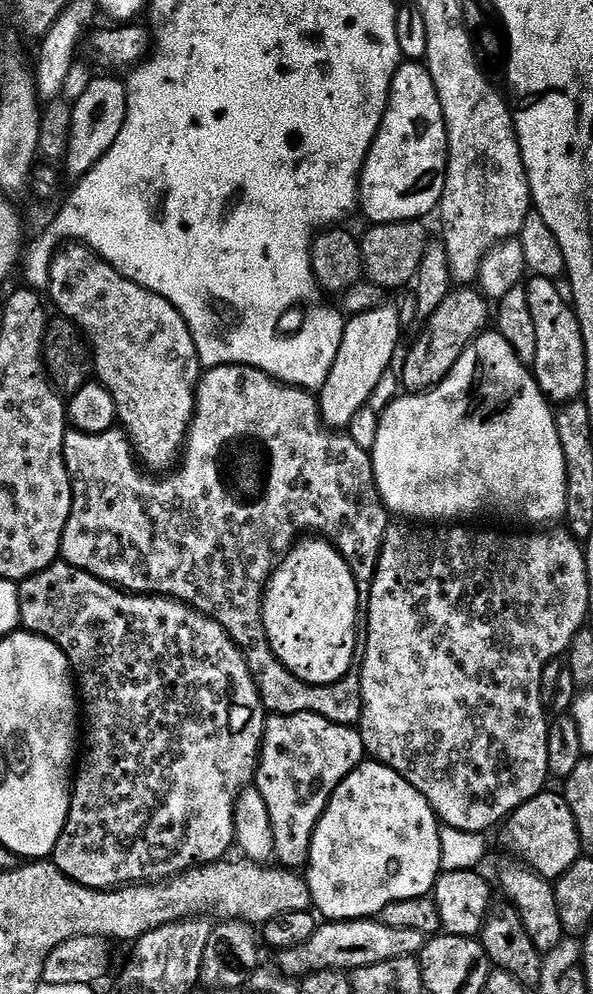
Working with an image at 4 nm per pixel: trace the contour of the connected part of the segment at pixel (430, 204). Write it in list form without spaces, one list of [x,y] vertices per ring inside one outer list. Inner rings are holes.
[[[401,63],[392,80],[384,125],[360,171],[359,211],[372,226],[423,221],[439,209],[447,181],[448,127],[434,78],[423,63]]]

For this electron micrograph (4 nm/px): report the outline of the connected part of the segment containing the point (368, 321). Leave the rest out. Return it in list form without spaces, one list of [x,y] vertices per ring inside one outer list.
[[[386,303],[380,309],[353,315],[345,323],[338,358],[334,362],[330,378],[318,392],[320,414],[329,429],[347,429],[354,416],[363,408],[369,407],[371,400],[368,399],[383,382],[399,344],[400,312],[391,303]]]

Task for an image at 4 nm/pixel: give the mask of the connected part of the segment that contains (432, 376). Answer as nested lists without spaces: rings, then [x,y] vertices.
[[[460,286],[448,293],[442,306],[431,313],[428,324],[428,345],[421,356],[412,356],[404,364],[404,384],[409,393],[421,394],[441,384],[473,342],[490,328],[489,301],[475,287]]]

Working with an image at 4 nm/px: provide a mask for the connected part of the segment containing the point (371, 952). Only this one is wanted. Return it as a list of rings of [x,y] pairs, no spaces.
[[[376,918],[334,920],[321,923],[310,942],[279,953],[278,967],[281,972],[293,978],[303,978],[327,968],[355,970],[391,960],[415,957],[424,949],[425,943],[425,933],[418,930],[394,930],[394,926],[381,924]]]

